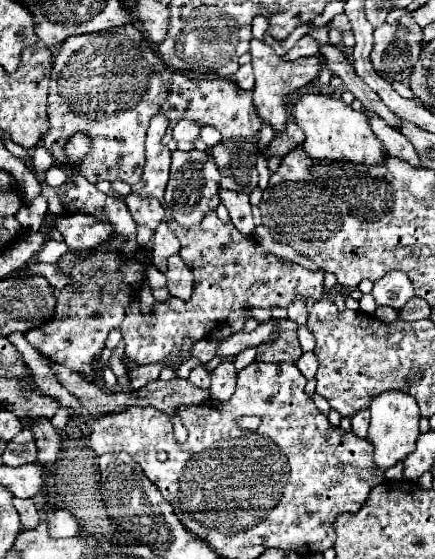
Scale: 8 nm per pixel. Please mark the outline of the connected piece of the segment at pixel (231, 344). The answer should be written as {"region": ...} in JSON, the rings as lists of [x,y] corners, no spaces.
{"region":[[[273,321],[267,323],[267,329],[263,325],[259,325],[251,333],[245,333],[245,331],[233,333],[233,335],[229,335],[229,337],[225,337],[225,339],[219,341],[219,345],[217,345],[217,357],[235,357],[241,351],[245,351],[247,347],[257,347],[265,339],[273,341],[273,337],[277,337],[277,331],[273,329]]]}

